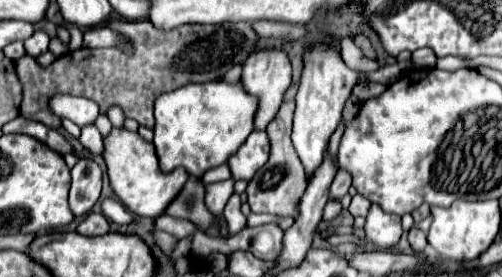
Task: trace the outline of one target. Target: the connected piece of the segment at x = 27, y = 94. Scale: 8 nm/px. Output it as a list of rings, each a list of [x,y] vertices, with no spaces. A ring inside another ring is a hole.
[[[110,19],[108,25],[116,31],[120,31],[120,33],[126,33],[126,37],[130,37],[134,41],[136,51],[134,51],[132,57],[126,57],[118,49],[76,49],[76,51],[60,55],[48,67],[40,67],[34,61],[34,57],[30,57],[30,55],[24,55],[22,59],[16,61],[16,73],[18,73],[18,79],[22,83],[22,105],[20,105],[22,117],[54,127],[54,115],[50,113],[48,101],[54,95],[66,93],[66,95],[80,95],[80,97],[96,99],[96,103],[100,105],[100,113],[106,113],[106,109],[112,107],[112,105],[120,105],[124,109],[126,117],[132,117],[140,125],[146,125],[146,127],[152,129],[154,127],[154,101],[156,101],[158,95],[174,91],[174,89],[178,89],[182,85],[188,85],[188,83],[220,81],[230,67],[244,65],[246,57],[250,57],[250,53],[256,53],[256,49],[258,49],[258,35],[256,35],[256,31],[252,29],[250,23],[180,25],[178,29],[168,29],[168,31],[154,29],[154,25],[150,25],[150,21],[130,23],[130,21]]]

